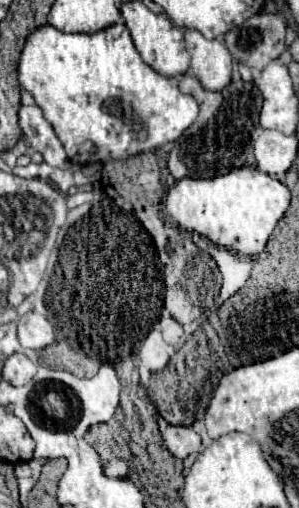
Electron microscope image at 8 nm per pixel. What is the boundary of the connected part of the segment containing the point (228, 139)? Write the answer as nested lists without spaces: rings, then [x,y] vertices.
[[[186,73],[178,81],[178,89],[182,93],[188,93],[188,95],[192,95],[196,99],[196,103],[200,107],[200,115],[184,131],[184,137],[180,137],[178,141],[174,141],[174,147],[172,147],[170,155],[168,155],[168,171],[170,171],[170,175],[178,181],[182,177],[212,177],[212,175],[228,173],[234,167],[240,167],[244,163],[244,151],[242,151],[240,145],[234,145],[234,143],[250,143],[252,141],[250,139],[250,131],[256,127],[254,121],[258,121],[258,113],[260,113],[260,105],[262,105],[262,97],[260,97],[258,89],[254,87],[254,83],[246,83],[244,85],[242,81],[238,81],[238,83],[230,83],[222,93],[206,93],[202,89],[202,85],[198,85],[198,79],[194,75]]]

